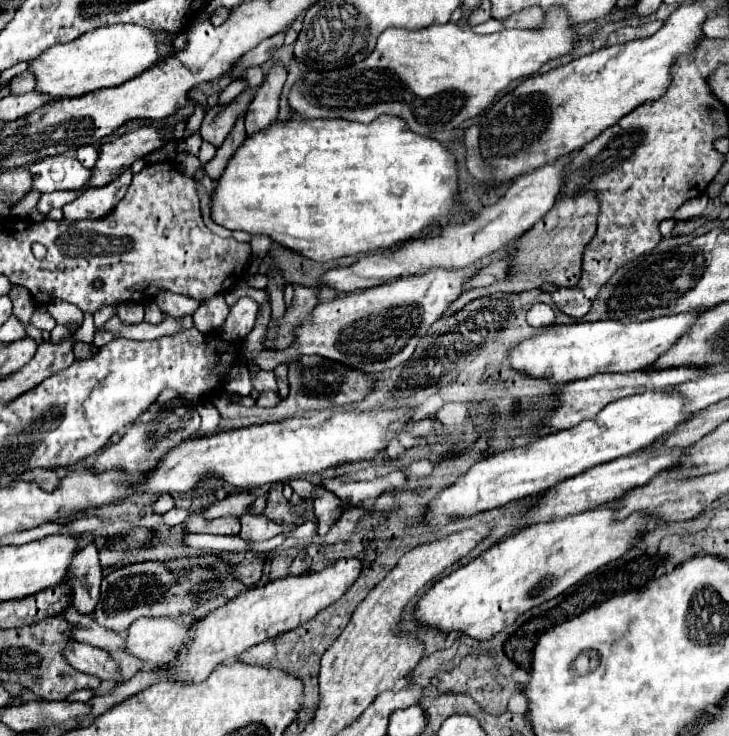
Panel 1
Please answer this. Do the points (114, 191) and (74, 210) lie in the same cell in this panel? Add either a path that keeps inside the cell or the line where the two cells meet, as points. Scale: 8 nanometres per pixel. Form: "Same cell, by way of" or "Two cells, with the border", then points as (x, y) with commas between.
Same cell, by way of (87, 203), (80, 212)

